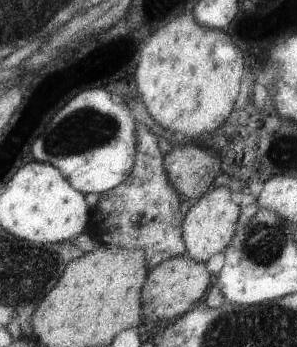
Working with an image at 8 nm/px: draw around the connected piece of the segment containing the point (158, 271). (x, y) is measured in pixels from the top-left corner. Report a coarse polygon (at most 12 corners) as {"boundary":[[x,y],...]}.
{"boundary":[[189,253],[150,271],[143,315],[177,320],[214,281]]}

